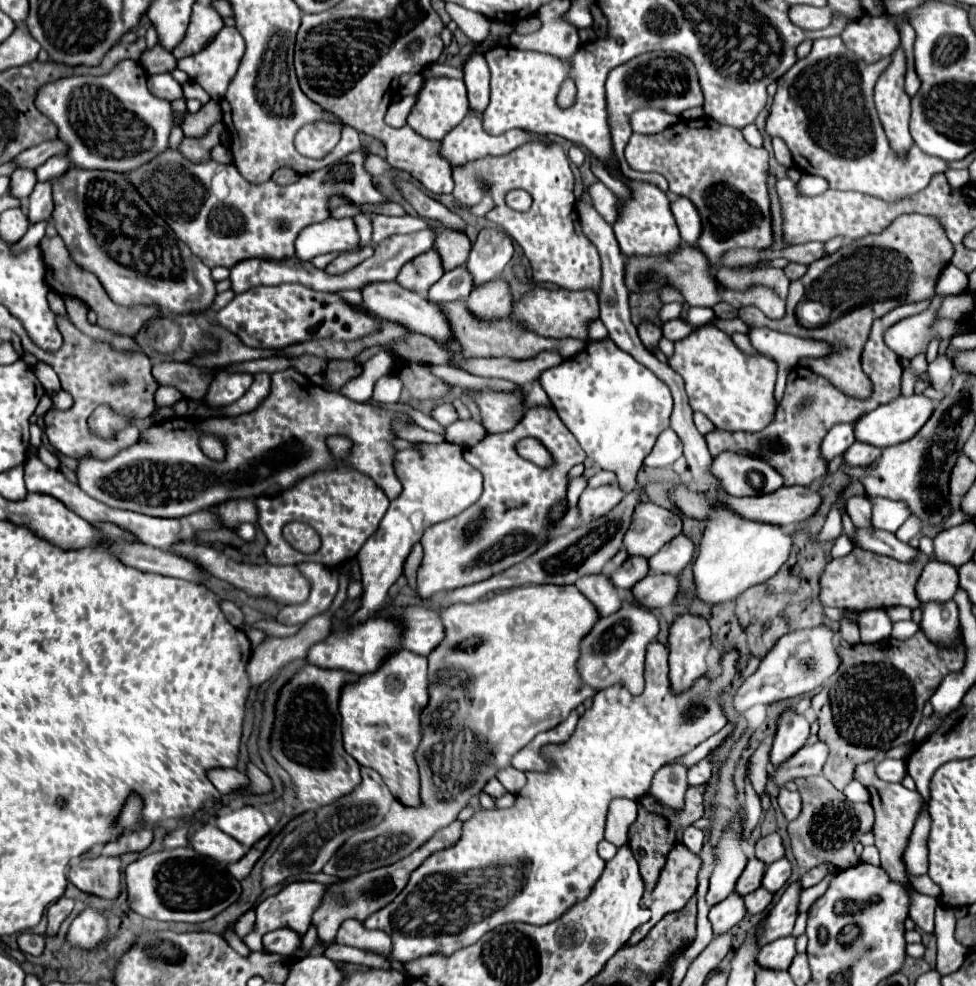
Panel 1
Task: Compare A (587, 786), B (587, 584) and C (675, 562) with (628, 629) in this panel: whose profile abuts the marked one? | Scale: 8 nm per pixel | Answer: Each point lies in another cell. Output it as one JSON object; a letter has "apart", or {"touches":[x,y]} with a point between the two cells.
{"A":{"touches":[643,676]},"B":{"touches":[615,611]},"C":"apart"}

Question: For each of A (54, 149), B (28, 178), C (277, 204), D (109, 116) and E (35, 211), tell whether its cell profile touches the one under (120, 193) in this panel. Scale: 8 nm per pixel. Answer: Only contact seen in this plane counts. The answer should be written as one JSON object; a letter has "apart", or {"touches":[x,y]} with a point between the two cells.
{"A":"apart","B":"apart","C":{"touches":[165,221]},"D":{"touches":[97,169]},"E":{"touches":[52,199]}}

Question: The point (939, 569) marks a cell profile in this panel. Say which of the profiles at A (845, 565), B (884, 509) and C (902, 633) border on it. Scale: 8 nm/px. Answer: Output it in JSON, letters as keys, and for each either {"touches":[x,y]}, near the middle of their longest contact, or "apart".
{"A":{"touches":[917,581]},"B":"apart","C":"apart"}

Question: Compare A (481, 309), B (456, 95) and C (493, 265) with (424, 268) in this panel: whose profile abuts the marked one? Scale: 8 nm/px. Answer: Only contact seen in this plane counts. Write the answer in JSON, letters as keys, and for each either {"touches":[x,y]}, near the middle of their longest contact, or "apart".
{"A":"apart","B":"apart","C":"apart"}

